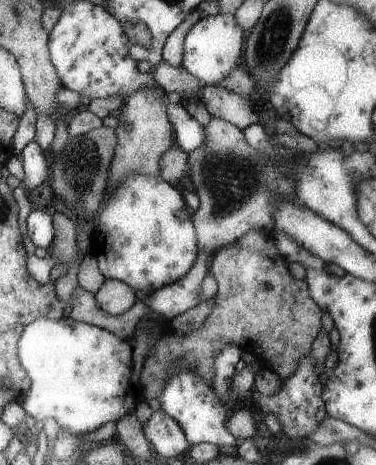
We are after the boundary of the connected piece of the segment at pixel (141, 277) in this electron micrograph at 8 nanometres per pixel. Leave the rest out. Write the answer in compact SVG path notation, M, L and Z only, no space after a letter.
M130 175L130 177L126 177L122 181L122 185L110 190L110 193L101 199L101 206L97 209L96 222L94 224L95 228L90 239L90 247L94 250L93 254L96 257L98 270L104 275L105 279L116 279L128 285L132 290L144 291L144 293L150 294L160 289L160 287L178 282L178 279L183 279L189 274L197 260L197 235L192 223L192 211L187 207L182 195L178 193L172 184L168 184L165 180L152 175Z

